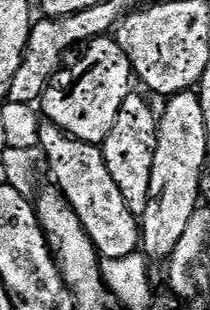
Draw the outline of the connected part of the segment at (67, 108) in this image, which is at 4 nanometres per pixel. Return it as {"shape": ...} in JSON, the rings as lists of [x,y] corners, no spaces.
{"shape":[[[116,37],[95,38],[84,50],[85,55],[74,66],[66,65],[50,80],[41,97],[39,110],[72,138],[101,144],[111,128],[115,128],[115,116],[119,116],[119,108],[123,108],[123,100],[127,100],[131,92],[132,86],[129,85],[135,82],[135,75]]]}

